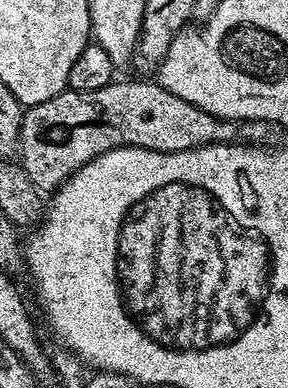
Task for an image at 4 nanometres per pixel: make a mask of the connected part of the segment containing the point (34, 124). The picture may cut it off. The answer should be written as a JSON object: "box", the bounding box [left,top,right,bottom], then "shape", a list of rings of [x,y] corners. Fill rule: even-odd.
{"box":[17,78,272,192],"shape":[[[118,78],[104,86],[104,90],[67,90],[56,94],[56,98],[48,98],[48,102],[29,105],[23,111],[17,155],[22,169],[28,178],[32,178],[39,192],[57,192],[58,187],[76,170],[100,154],[117,148],[183,152],[203,148],[205,144],[232,144],[238,141],[262,146],[269,141],[266,139],[272,128],[267,121],[213,116],[200,110],[200,106],[192,106],[192,102],[184,102],[184,98],[176,98],[176,94],[153,79],[138,79],[142,80]]]}

